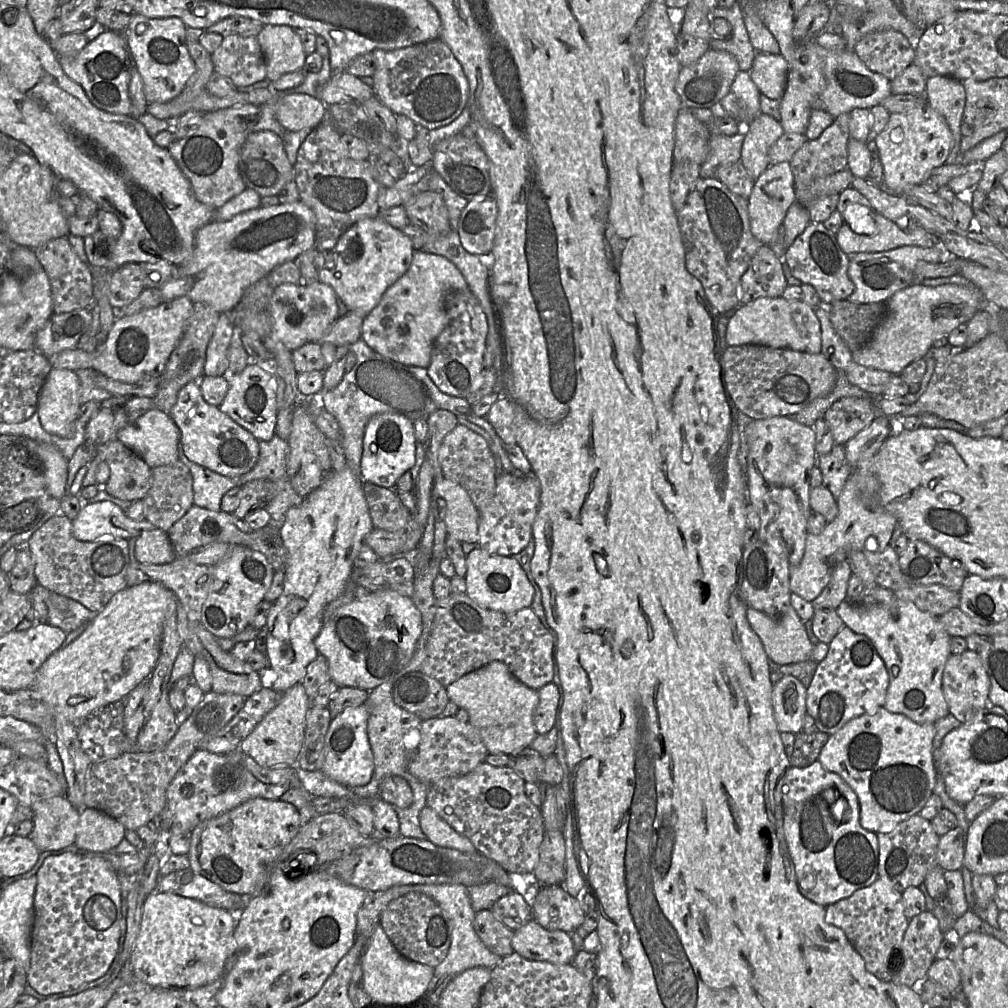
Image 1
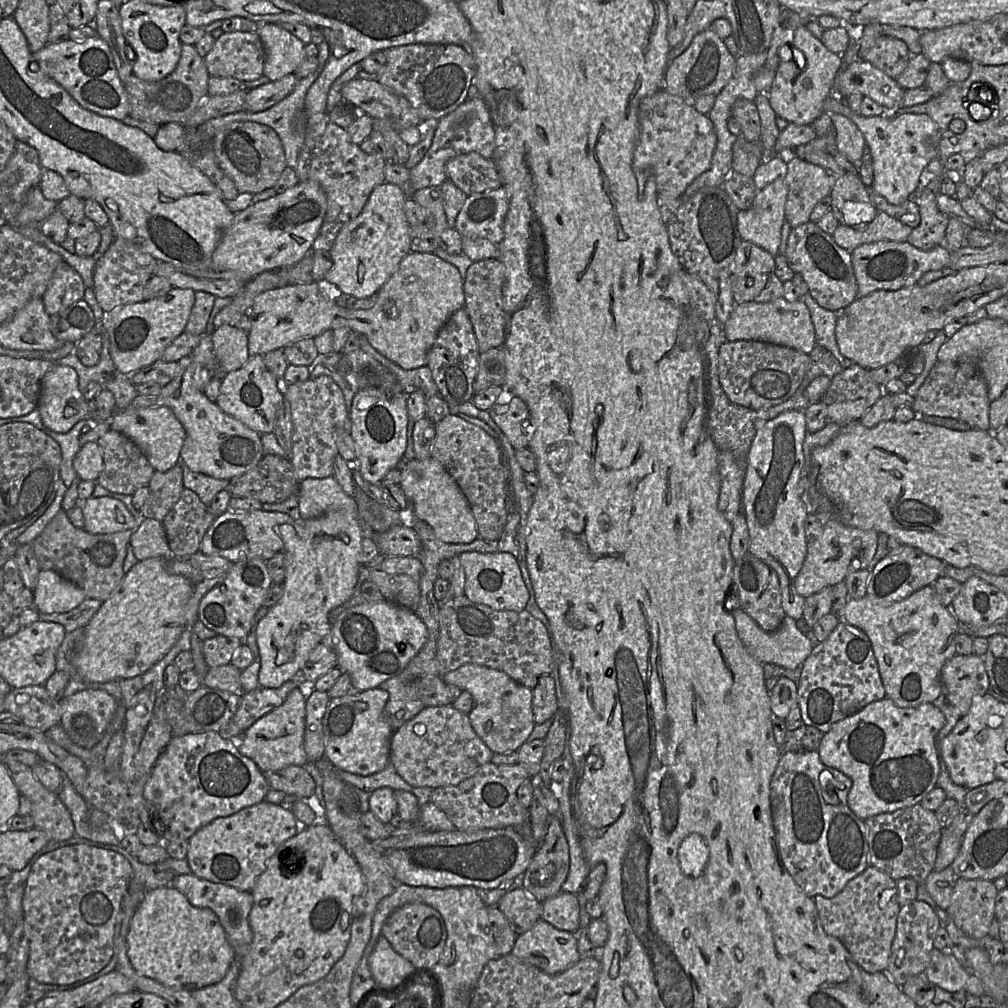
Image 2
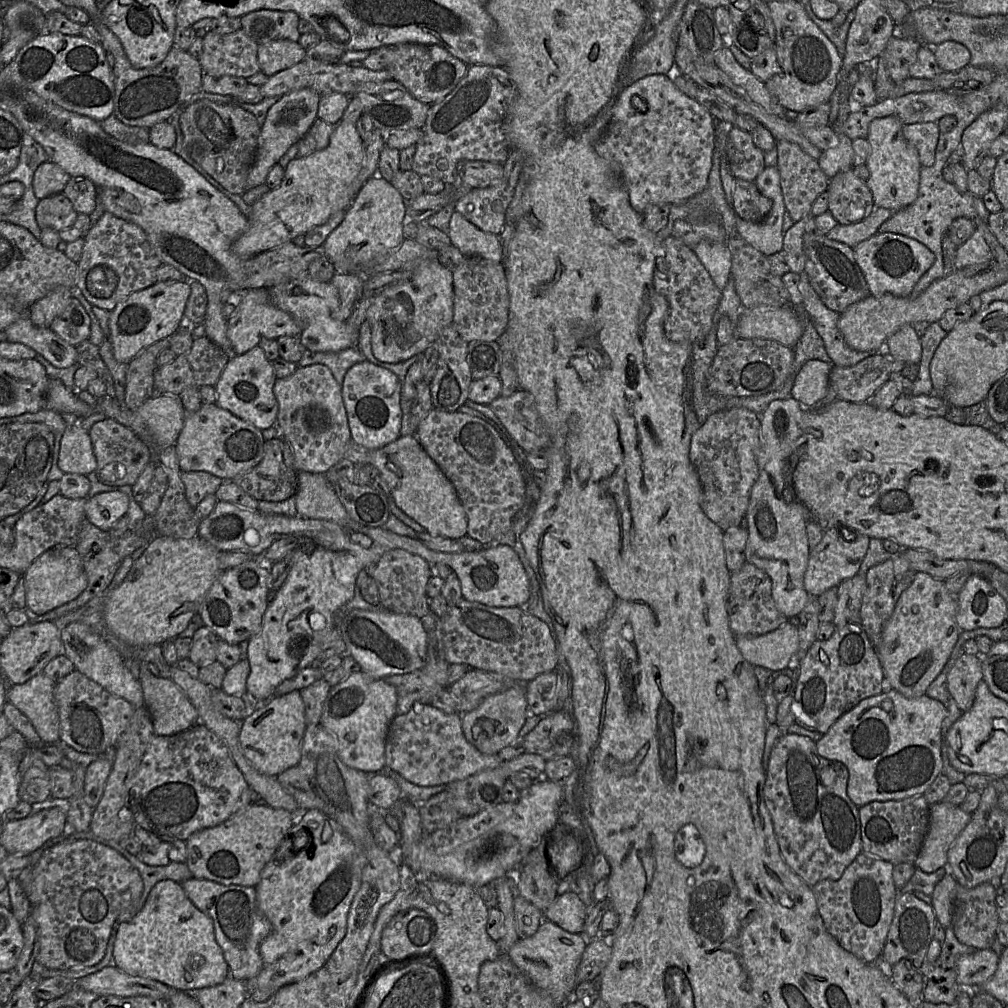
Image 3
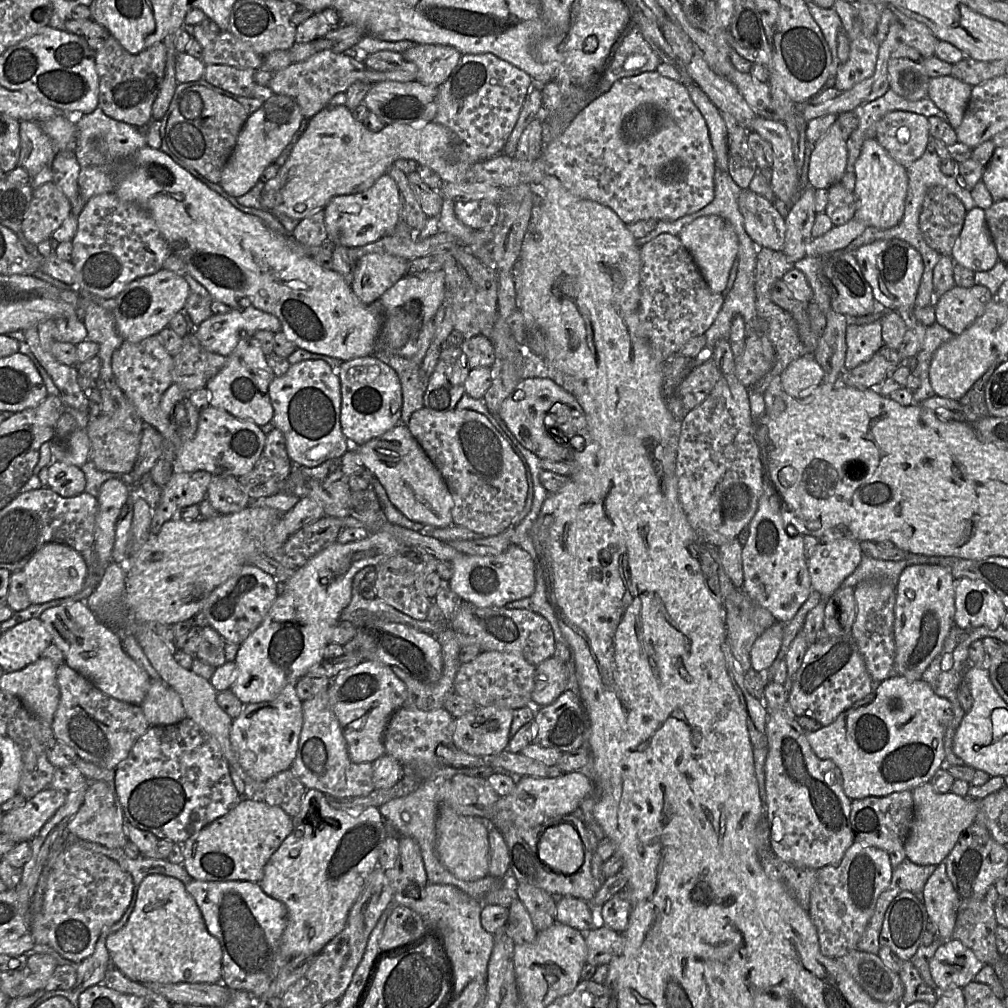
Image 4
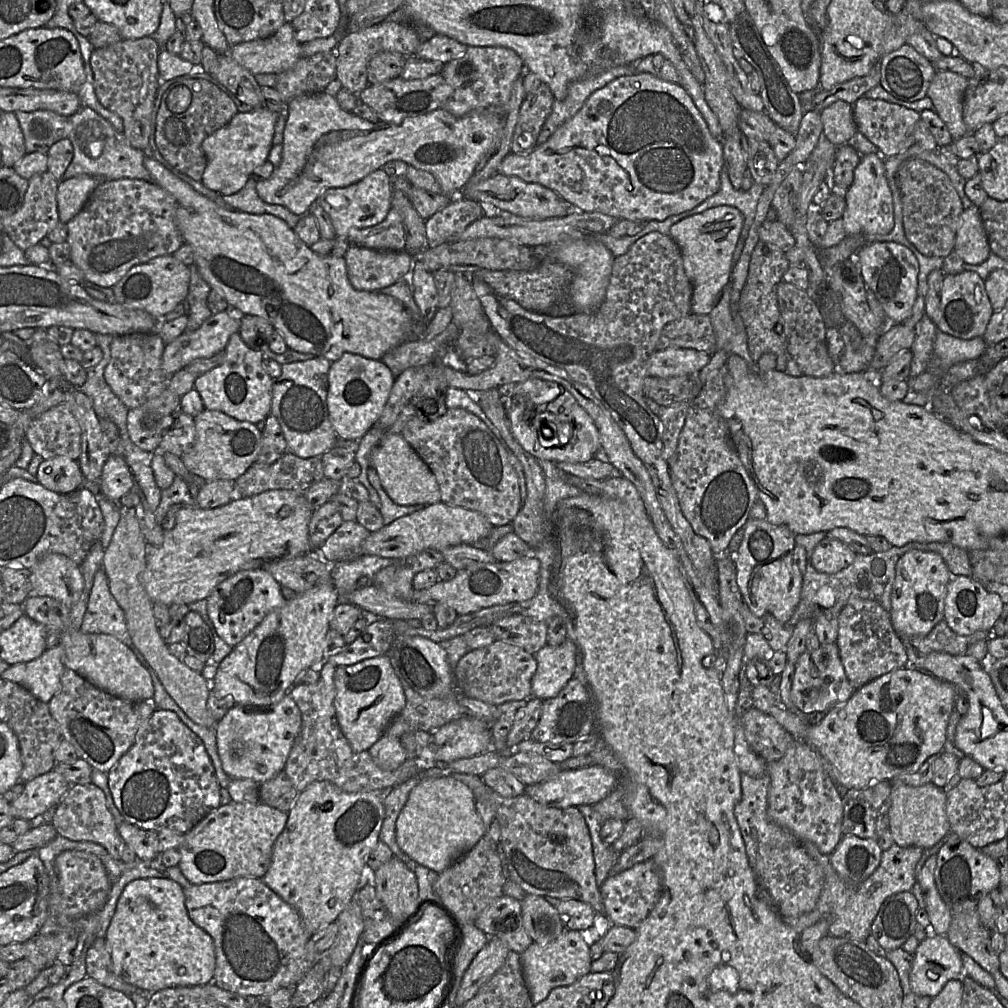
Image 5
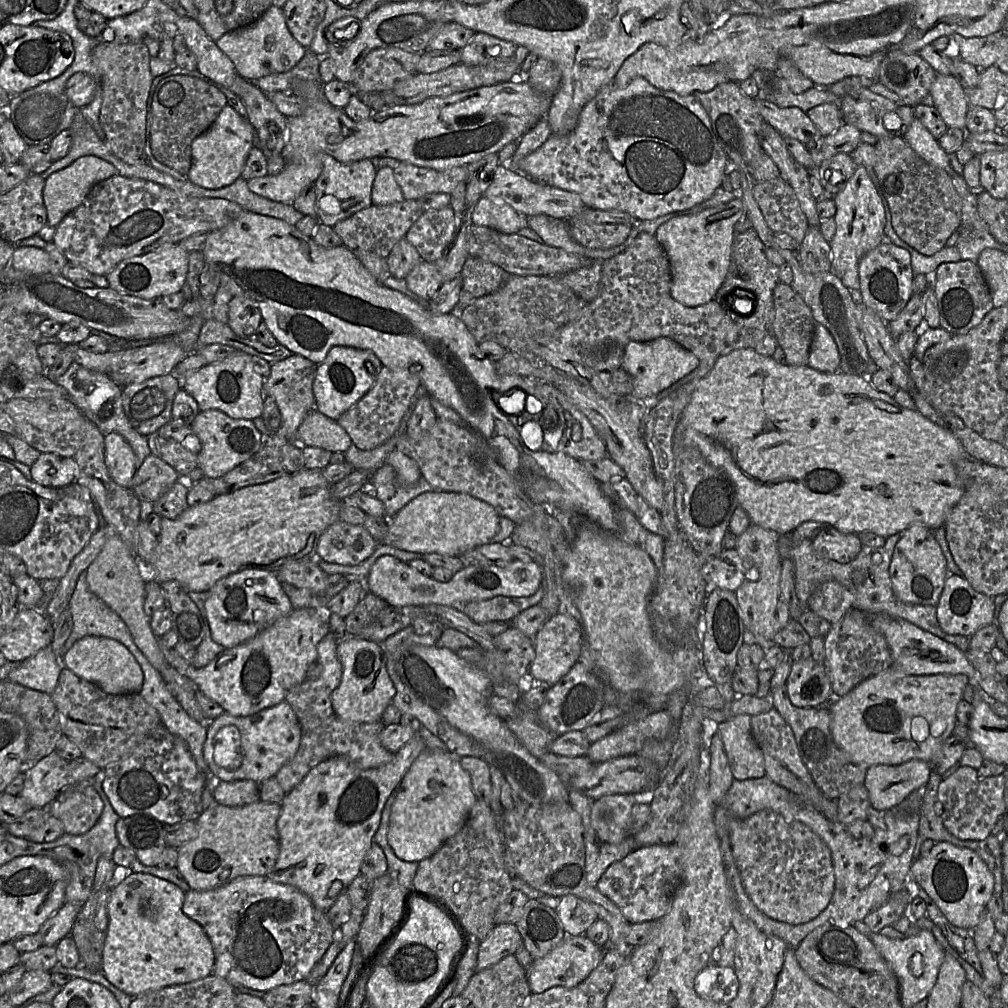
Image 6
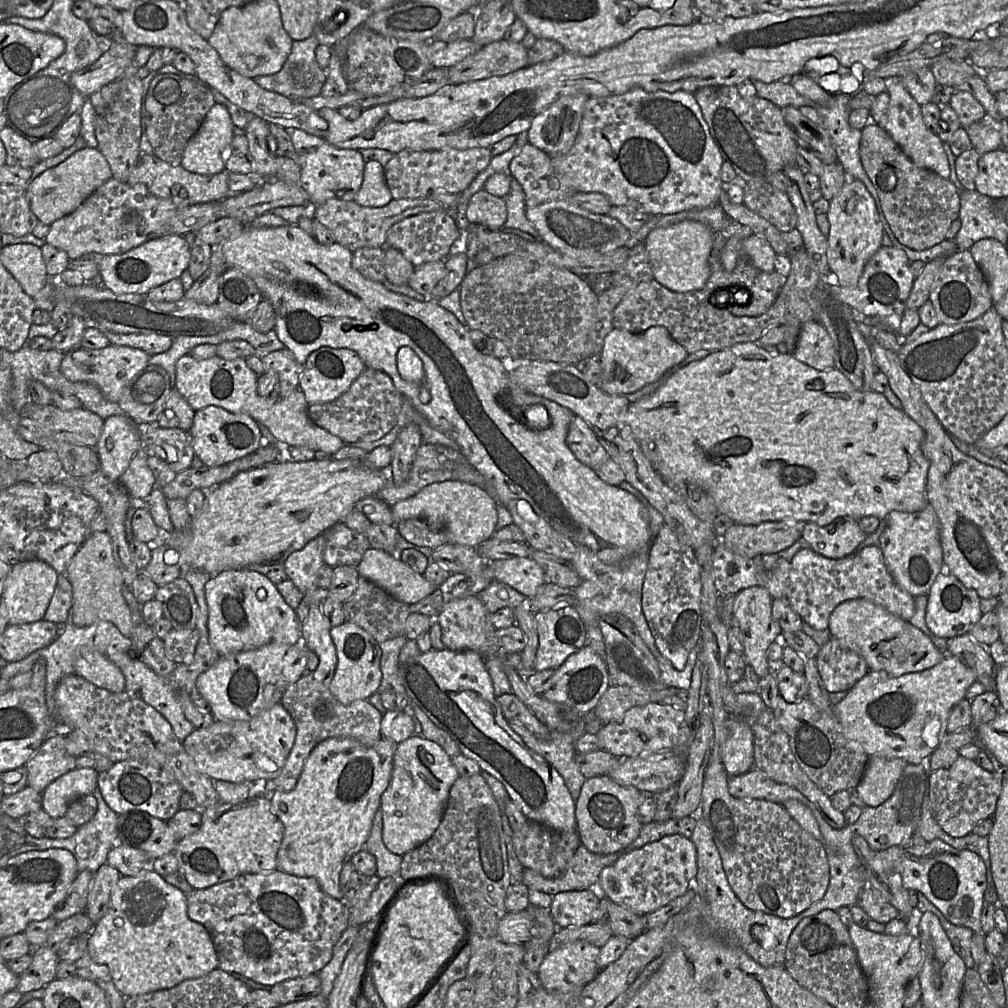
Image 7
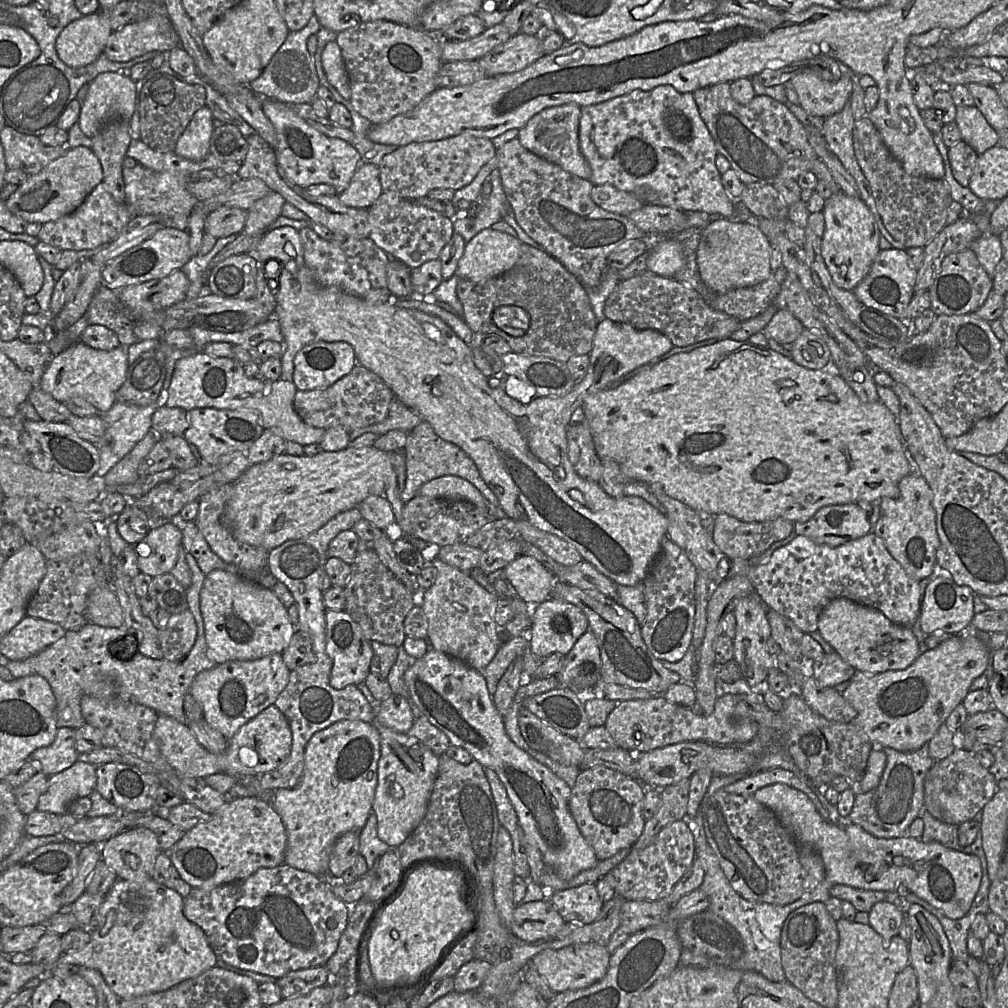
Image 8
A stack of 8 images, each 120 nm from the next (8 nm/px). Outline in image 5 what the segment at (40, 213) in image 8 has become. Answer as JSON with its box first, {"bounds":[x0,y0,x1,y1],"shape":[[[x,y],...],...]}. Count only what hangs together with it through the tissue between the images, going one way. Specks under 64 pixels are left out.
{"bounds":[57,174,104,223],"shape":[[[81,174],[76,177],[62,179],[57,190],[59,220],[67,223],[75,217],[89,200],[95,189],[104,180]]]}

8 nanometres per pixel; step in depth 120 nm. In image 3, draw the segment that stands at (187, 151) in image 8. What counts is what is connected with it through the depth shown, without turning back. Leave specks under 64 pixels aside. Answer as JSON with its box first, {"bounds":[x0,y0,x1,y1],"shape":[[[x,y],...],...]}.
{"bounds":[247,88,320,189],"shape":[[[311,88],[294,90],[278,98],[267,112],[261,125],[255,161],[248,173],[247,188],[252,189],[265,183],[267,175],[273,166],[278,164],[287,150],[308,132],[318,118],[317,112],[320,95]]]}

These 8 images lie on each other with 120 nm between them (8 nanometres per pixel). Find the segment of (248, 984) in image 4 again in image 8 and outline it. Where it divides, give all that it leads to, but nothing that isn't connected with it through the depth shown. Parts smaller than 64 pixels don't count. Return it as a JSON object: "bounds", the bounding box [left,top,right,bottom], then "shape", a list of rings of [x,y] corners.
{"bounds":[184,863,351,979],"shape":[[[283,863],[275,868],[261,868],[249,877],[212,889],[192,888],[184,899],[185,917],[200,927],[216,954],[225,963],[279,979],[307,968],[325,966],[337,950],[351,906],[337,898],[322,878]]]}

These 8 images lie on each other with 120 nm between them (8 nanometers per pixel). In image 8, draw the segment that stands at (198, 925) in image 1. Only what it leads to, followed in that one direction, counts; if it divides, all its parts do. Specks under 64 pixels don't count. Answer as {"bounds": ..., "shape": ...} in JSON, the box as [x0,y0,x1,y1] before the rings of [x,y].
{"bounds":[57,878,217,1001],"shape":[[[153,878],[139,882],[118,879],[105,896],[94,924],[81,927],[90,933],[90,941],[81,950],[62,953],[57,965],[74,964],[99,971],[120,1001],[166,991],[210,970],[217,966],[216,954],[204,931],[185,917],[184,899]]]}

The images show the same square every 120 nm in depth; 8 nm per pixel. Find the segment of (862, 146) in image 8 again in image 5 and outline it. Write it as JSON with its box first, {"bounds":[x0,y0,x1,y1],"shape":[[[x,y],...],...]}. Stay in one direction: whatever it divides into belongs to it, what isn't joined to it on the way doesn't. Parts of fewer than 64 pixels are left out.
{"bounds":[897,159,964,258],"shape":[[[908,159],[897,172],[901,190],[903,227],[907,239],[925,256],[946,258],[953,250],[958,230],[958,221],[964,211],[962,201],[942,170],[921,159]]]}

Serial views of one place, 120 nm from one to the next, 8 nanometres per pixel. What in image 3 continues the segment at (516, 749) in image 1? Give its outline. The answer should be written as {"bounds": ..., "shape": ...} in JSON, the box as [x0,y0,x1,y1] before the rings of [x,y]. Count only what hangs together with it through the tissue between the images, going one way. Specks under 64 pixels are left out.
{"bounds":[461,684,530,755],"shape":[[[515,684],[486,697],[476,709],[462,713],[461,726],[465,739],[479,752],[487,755],[497,754],[513,744],[530,715],[526,694],[527,684]]]}

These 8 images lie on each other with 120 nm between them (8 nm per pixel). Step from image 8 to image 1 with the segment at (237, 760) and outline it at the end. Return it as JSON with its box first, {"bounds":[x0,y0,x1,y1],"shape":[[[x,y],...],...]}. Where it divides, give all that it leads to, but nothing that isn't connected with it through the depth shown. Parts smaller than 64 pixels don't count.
{"bounds":[238,683,311,767],"shape":[[[301,683],[295,684],[282,695],[278,705],[264,716],[239,745],[238,750],[252,757],[263,767],[297,765],[296,761],[303,744],[306,715],[310,708],[311,699],[307,696]]]}

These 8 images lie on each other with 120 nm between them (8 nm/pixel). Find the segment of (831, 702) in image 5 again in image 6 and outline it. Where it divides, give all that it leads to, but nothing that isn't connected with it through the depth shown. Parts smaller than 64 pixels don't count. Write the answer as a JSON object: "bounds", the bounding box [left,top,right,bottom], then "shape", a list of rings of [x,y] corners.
{"bounds":[785,658,833,708],"shape":[[[812,658],[793,662],[785,687],[791,703],[800,708],[817,707],[833,697],[825,666]]]}

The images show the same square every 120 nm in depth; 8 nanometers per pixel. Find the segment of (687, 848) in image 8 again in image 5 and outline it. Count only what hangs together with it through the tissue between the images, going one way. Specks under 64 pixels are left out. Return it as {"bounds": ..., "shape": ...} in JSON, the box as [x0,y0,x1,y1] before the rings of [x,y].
{"bounds":[600,859,661,929],"shape":[[[652,859],[639,862],[631,868],[610,875],[600,886],[604,915],[610,925],[636,929],[655,906],[661,892],[661,877]]]}

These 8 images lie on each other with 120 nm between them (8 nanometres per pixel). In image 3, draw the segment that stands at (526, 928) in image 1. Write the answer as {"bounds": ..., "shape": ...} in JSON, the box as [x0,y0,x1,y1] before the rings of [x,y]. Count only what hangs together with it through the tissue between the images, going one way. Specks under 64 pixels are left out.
{"bounds":[507,919,587,1004],"shape":[[[543,919],[536,933],[525,939],[518,939],[507,955],[535,988],[548,994],[555,1002],[564,1004],[572,997],[577,986],[576,971],[587,942],[583,934],[570,933]]]}

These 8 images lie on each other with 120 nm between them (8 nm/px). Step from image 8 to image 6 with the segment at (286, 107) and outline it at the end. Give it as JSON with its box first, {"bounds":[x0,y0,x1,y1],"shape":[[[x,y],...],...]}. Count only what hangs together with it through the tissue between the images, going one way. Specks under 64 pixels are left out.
{"bounds":[314,154,377,227],"shape":[[[322,154],[322,172],[314,182],[317,220],[333,227],[354,213],[372,205],[371,192],[377,169],[370,159],[341,163],[328,154]]]}

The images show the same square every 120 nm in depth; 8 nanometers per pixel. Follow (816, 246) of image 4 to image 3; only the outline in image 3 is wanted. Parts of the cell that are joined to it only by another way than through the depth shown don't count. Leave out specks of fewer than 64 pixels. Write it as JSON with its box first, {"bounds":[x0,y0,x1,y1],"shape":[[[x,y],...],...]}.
{"bounds":[826,205,893,248],"shape":[[[876,205],[866,219],[848,225],[838,224],[826,234],[826,237],[854,248],[860,242],[876,235],[879,227],[892,214],[893,212],[891,210]]]}

